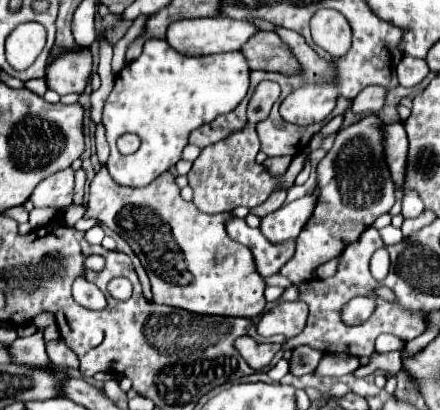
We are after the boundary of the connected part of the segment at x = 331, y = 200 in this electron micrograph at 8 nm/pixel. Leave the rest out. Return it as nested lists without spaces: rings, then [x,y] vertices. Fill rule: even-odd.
[[[370,114],[360,122],[338,130],[334,146],[320,160],[316,168],[316,188],[320,190],[316,208],[296,240],[296,254],[280,270],[292,284],[308,282],[320,264],[340,256],[378,216],[390,212],[394,206],[396,186],[382,156],[380,124],[382,120],[376,114]]]

